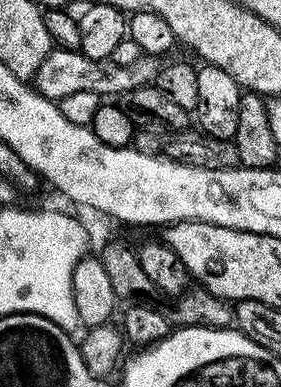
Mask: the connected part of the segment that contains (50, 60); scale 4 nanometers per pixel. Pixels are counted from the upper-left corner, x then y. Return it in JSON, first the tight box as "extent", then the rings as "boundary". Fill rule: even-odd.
{"extent":[32,47,159,102],"boundary":[[[55,47],[48,58],[40,62],[40,70],[36,70],[32,84],[39,96],[55,102],[68,98],[68,94],[81,94],[83,90],[103,98],[122,98],[133,88],[149,85],[157,77],[158,69],[159,65],[150,58],[137,60],[133,66],[120,66],[115,60],[97,60],[80,51]]]}

